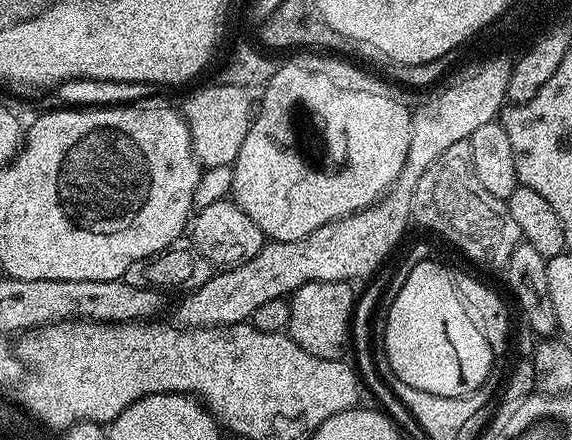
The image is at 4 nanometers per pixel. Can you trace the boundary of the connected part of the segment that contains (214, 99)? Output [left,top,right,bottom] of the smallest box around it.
[181,82,253,169]

